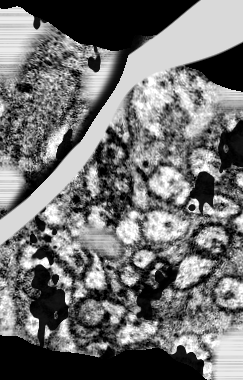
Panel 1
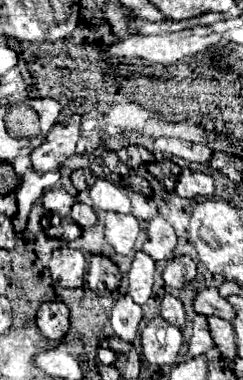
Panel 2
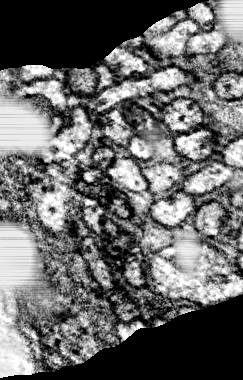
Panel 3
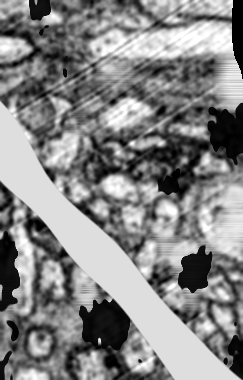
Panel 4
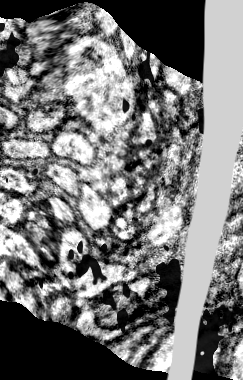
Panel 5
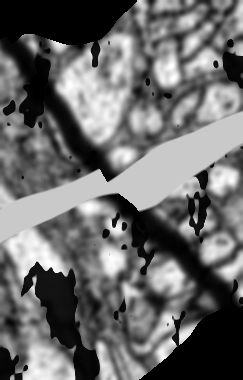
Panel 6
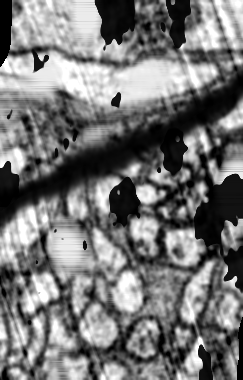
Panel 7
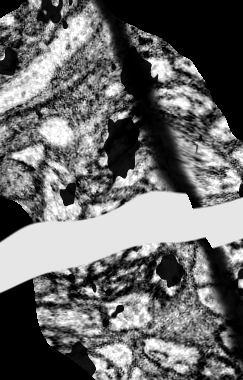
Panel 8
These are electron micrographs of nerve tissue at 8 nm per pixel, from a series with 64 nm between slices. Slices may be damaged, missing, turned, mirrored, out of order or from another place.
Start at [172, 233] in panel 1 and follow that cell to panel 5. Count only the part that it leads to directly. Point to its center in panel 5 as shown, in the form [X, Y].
[66, 178]

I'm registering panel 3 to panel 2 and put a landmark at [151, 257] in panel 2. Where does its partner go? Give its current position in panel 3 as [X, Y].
[191, 196]

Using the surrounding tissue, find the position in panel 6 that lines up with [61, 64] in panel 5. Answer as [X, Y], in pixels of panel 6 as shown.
[131, 50]

